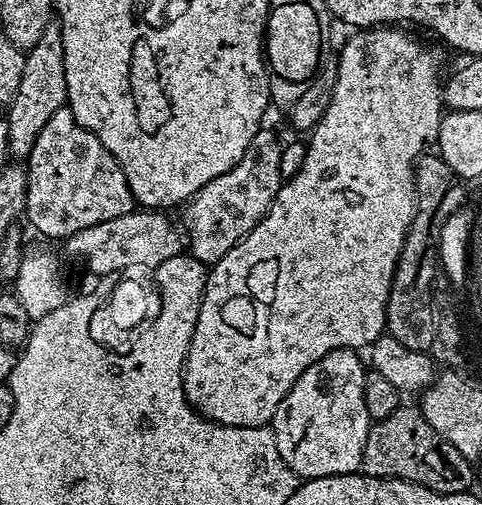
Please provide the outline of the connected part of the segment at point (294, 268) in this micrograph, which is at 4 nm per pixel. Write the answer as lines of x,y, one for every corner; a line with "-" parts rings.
395,25
359,29
352,34
355,36
337,51
339,72
333,97
321,121
317,121
317,125
309,132
311,140
306,140
307,152
301,169
297,169
297,173
279,188
277,197
272,201
263,220
236,247
229,249
225,257
210,264
201,309
197,313
197,325
193,329
187,360
183,366
185,397
203,418
212,419
223,427
268,426
277,413
277,405
281,405
289,389
293,389
297,377
301,377
301,373
305,373
305,369
309,369
313,361
342,347
366,348
384,334
387,326
387,298
391,292
393,273
397,269
403,242
415,216
415,160
430,148
427,147
430,143
432,146
438,140
439,123
445,114
441,86
441,76
444,74
443,59
437,48
414,39
407,31
410,30
400,29

